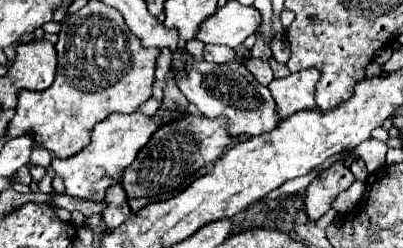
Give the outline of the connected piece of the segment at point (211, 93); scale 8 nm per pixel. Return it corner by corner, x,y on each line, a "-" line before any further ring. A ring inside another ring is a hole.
190,54
184,56
184,76
176,76
176,86
188,98
196,110
208,118
226,118
230,136
258,136
260,132
276,128
280,118
276,116
276,104
270,96
270,90
262,86
242,62
228,62
228,64
210,64
194,60

